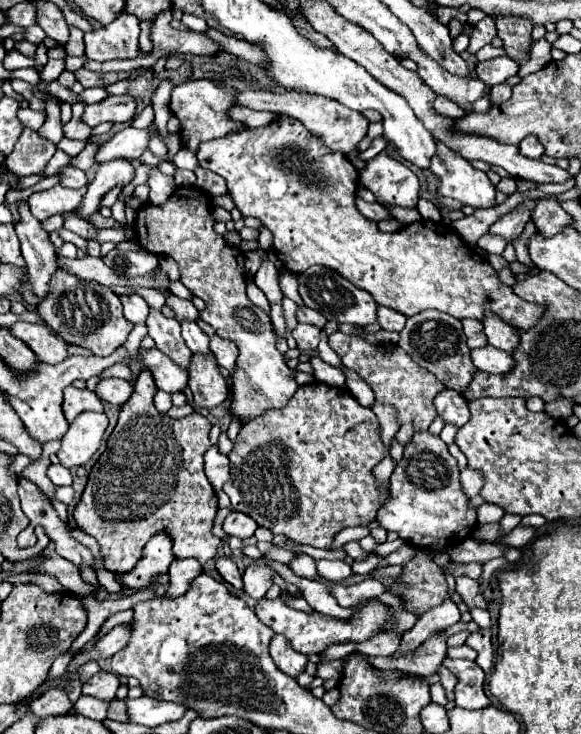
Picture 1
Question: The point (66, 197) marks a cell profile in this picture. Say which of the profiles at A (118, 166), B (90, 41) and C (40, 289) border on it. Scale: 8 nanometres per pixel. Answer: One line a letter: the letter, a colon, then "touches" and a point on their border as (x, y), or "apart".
A: touches (83, 197)
B: apart
C: touches (31, 212)

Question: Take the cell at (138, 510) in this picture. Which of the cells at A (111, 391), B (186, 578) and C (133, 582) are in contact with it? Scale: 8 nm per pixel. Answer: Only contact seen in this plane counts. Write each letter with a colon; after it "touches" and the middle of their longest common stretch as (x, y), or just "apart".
A: touches (129, 397)
B: touches (191, 557)
C: touches (146, 544)

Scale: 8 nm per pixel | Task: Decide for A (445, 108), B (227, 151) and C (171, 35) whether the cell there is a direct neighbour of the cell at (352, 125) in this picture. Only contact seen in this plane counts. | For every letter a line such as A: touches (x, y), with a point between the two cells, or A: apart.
A: apart
B: touches (313, 135)
C: apart

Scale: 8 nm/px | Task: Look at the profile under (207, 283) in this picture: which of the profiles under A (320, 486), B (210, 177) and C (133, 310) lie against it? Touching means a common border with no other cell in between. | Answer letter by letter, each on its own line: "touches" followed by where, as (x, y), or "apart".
A: touches (273, 407)
B: touches (202, 191)
C: apart

